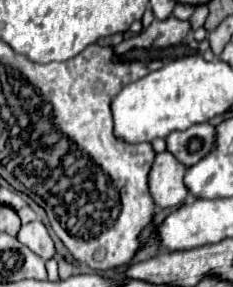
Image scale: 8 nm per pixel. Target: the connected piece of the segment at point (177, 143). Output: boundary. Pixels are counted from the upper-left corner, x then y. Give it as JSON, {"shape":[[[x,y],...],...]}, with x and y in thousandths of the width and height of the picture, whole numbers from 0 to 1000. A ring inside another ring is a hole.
{"shape":[[[906,429],[828,436],[794,456],[742,456],[717,477],[717,526],[734,526],[803,582],[854,568],[931,505],[931,449]]]}

